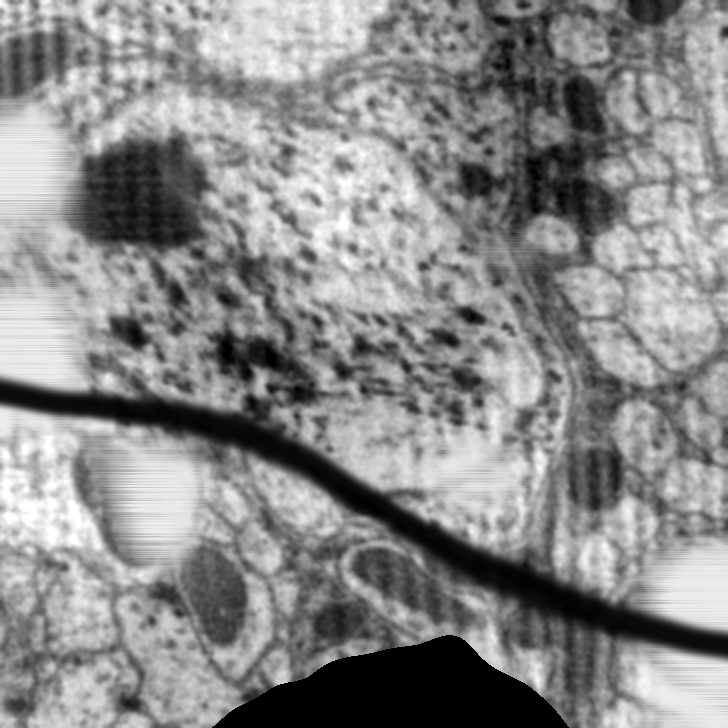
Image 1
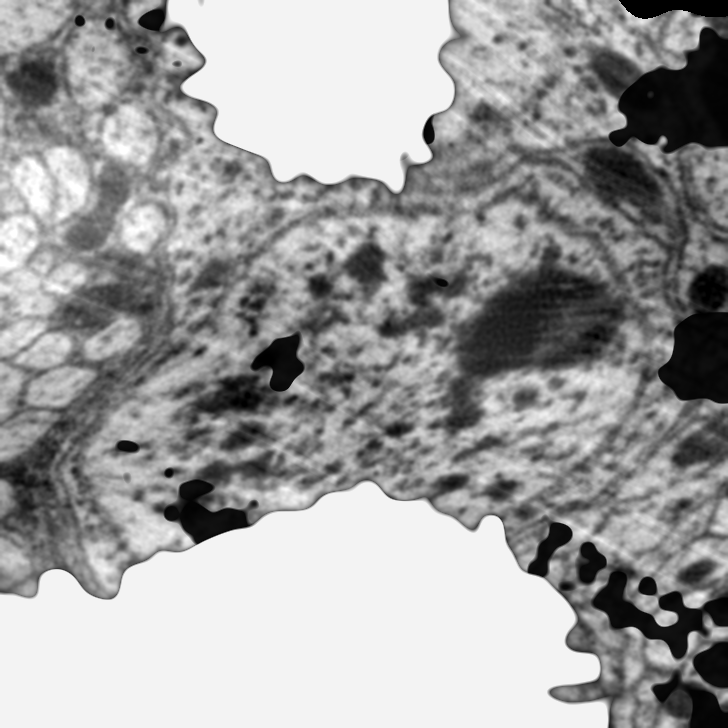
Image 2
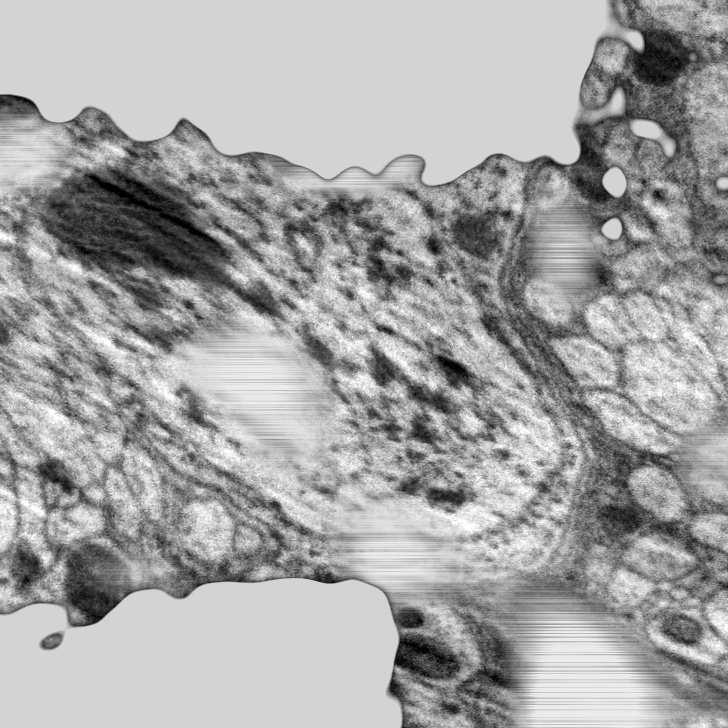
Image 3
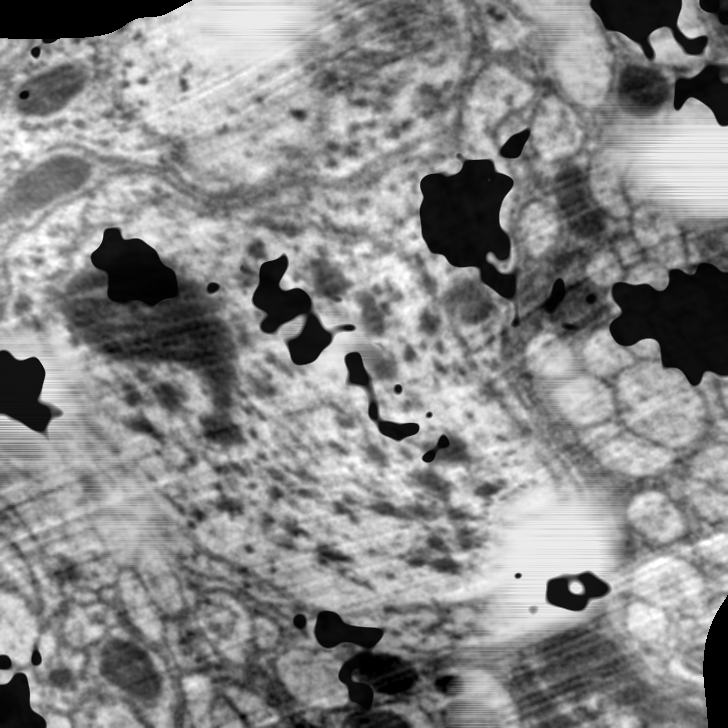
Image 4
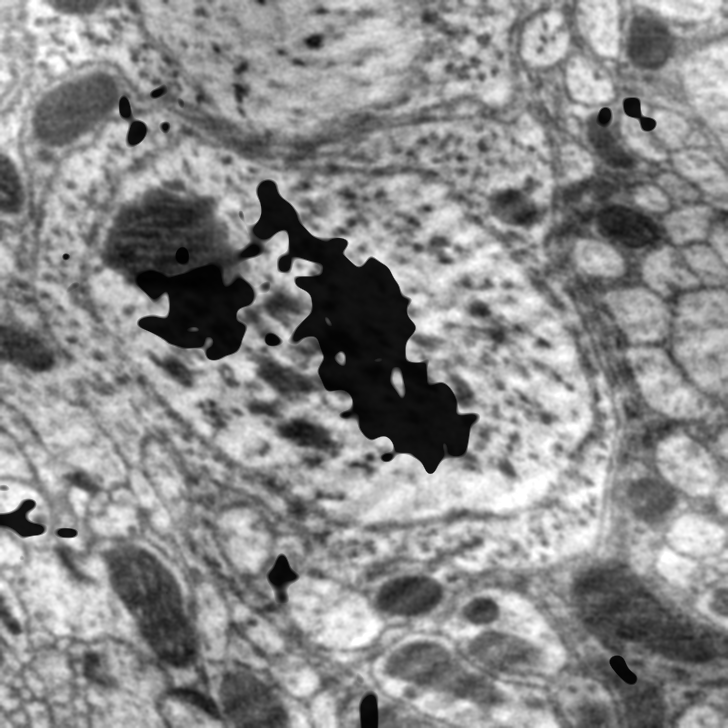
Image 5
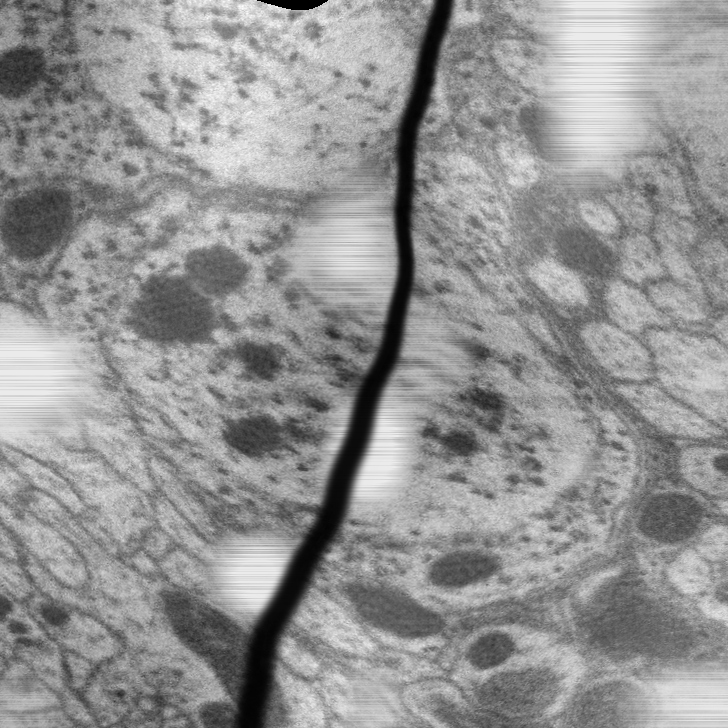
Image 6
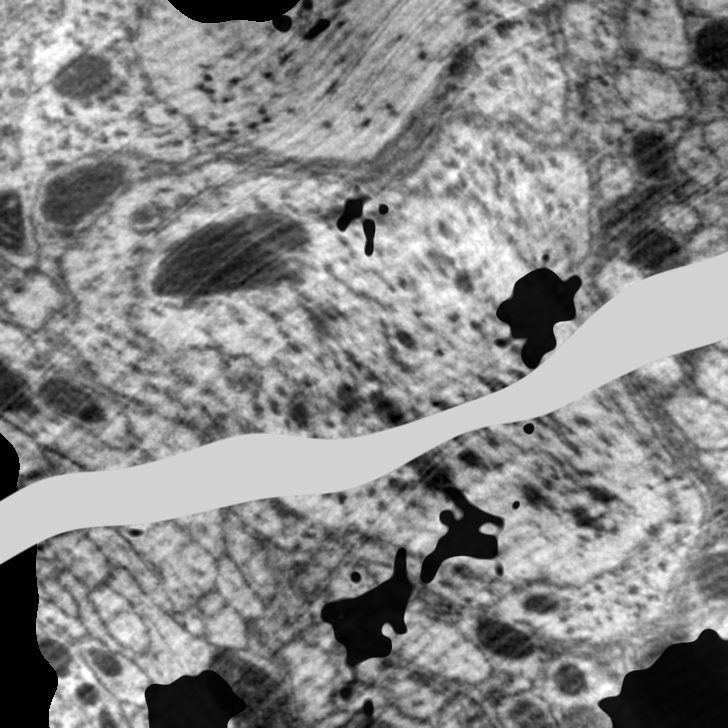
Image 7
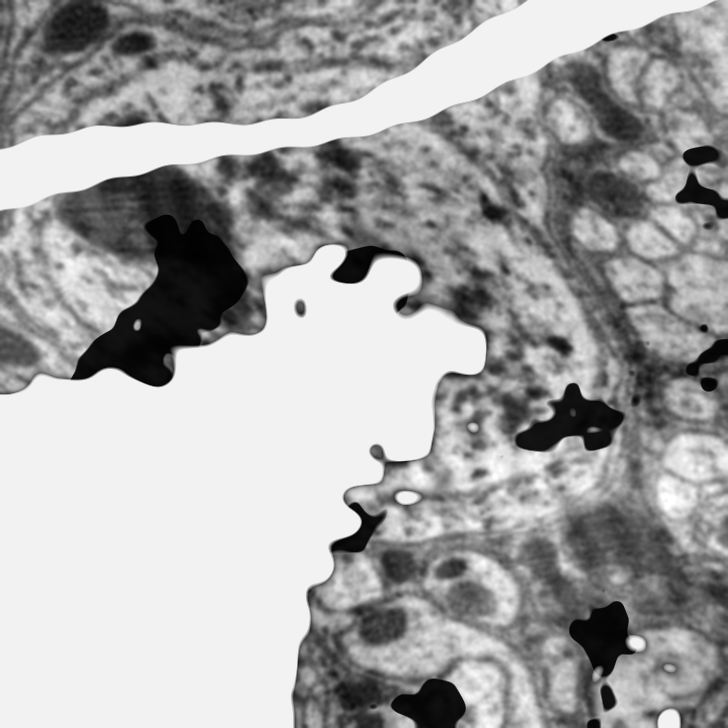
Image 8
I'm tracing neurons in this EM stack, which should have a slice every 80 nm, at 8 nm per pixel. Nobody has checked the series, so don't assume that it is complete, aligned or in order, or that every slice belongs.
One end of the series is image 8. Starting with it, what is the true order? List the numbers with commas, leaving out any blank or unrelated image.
8, 2, 4, 3, 5, 1, 7, 6

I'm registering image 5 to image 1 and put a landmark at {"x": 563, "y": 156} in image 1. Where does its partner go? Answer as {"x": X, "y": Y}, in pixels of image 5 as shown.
{"x": 592, "y": 184}

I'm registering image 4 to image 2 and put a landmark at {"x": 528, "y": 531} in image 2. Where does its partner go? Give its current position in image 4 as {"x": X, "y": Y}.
{"x": 157, "y": 551}

